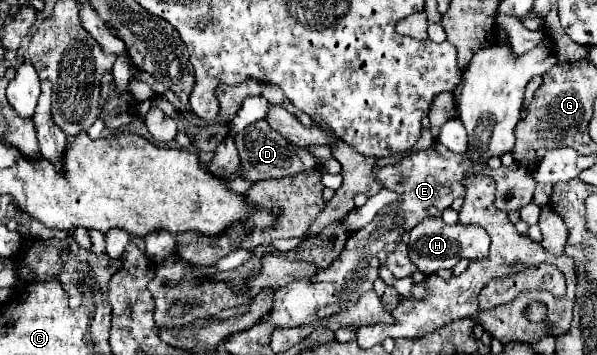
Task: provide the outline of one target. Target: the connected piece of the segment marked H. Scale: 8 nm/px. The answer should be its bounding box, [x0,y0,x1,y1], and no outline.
[408,218,490,274]

